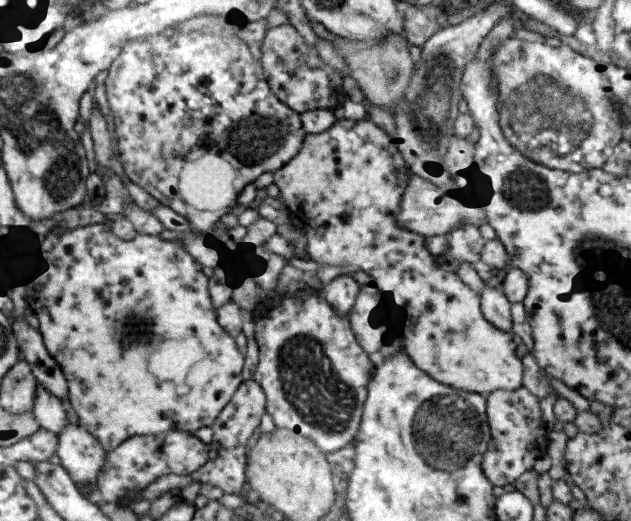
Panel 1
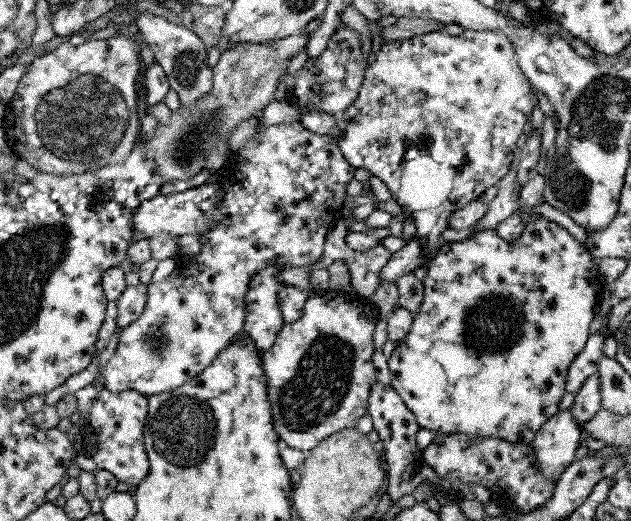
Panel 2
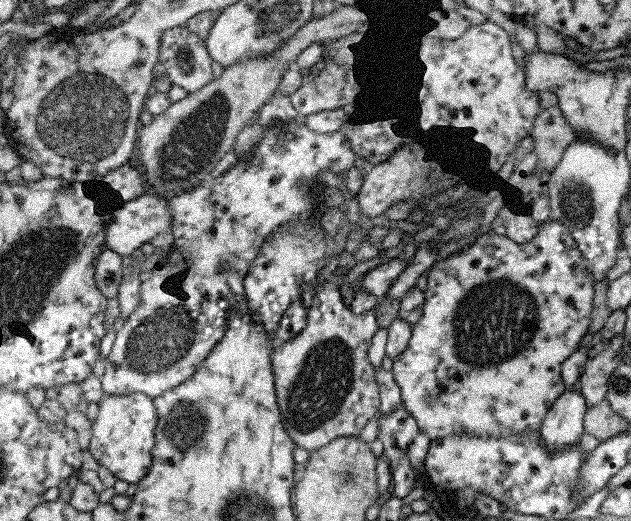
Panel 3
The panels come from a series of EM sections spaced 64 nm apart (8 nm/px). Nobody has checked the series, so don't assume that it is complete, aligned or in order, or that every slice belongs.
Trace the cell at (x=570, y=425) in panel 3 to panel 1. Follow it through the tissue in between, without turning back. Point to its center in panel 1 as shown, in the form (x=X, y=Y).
(x=79, y=455)

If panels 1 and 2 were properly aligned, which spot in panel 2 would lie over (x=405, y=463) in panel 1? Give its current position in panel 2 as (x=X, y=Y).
(x=225, y=463)

